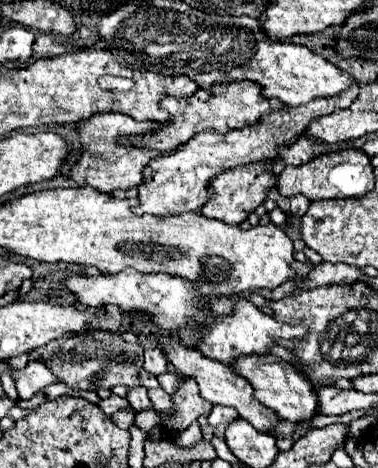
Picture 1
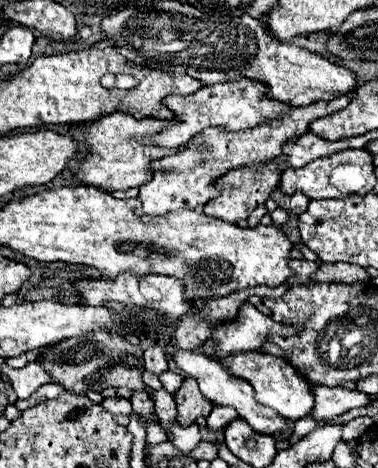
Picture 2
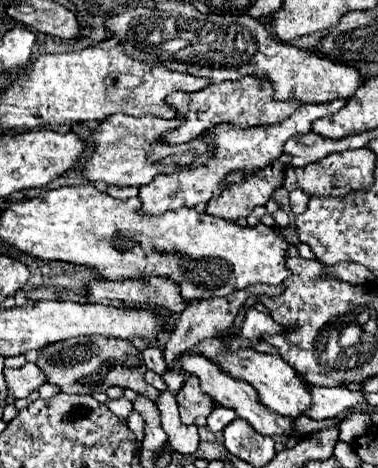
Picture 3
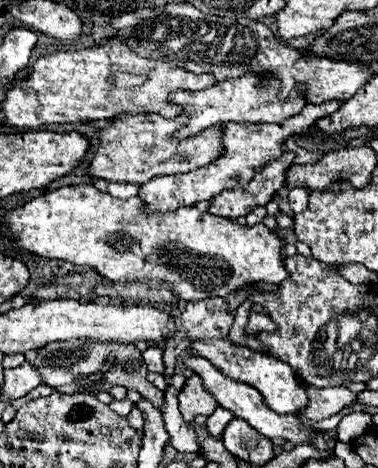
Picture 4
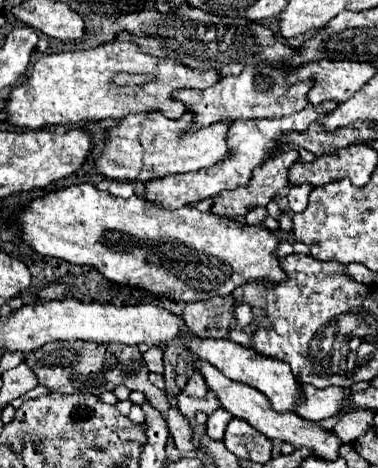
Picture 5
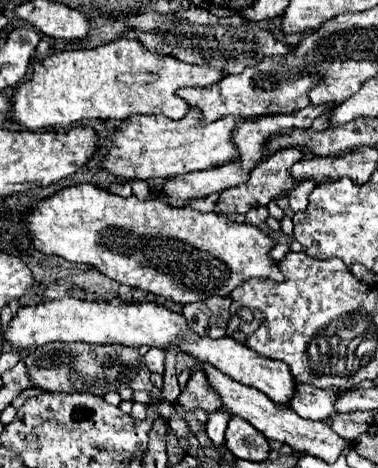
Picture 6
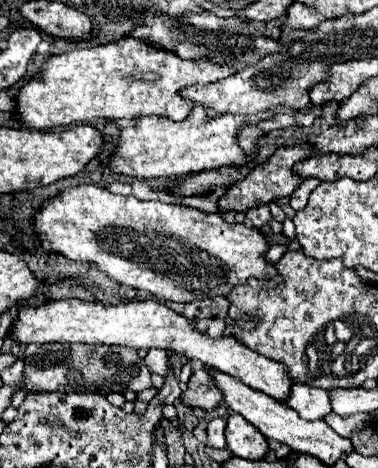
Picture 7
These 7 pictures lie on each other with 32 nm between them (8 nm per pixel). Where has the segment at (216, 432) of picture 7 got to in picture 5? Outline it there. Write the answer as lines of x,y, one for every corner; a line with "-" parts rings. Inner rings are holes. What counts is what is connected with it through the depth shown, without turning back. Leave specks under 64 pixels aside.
218,408
214,414
208,416
206,434
212,440
224,440
224,430
226,430
226,426
228,426
230,420
232,420
232,414
230,412
224,412
224,408

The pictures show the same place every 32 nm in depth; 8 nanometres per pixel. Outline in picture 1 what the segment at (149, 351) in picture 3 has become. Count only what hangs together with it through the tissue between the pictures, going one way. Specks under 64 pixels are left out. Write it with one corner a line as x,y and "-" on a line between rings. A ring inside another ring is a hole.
160,346
144,350
144,370
148,370
154,376
158,376
158,374
168,370
168,360
166,360
164,352
160,350

